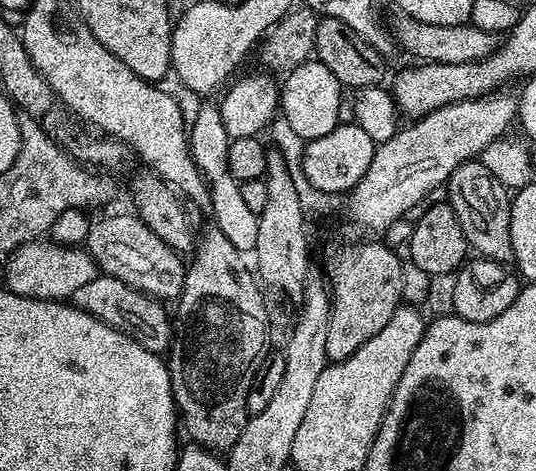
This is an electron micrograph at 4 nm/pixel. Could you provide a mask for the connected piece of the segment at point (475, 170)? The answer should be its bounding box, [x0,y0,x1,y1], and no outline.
[448,159,512,262]

